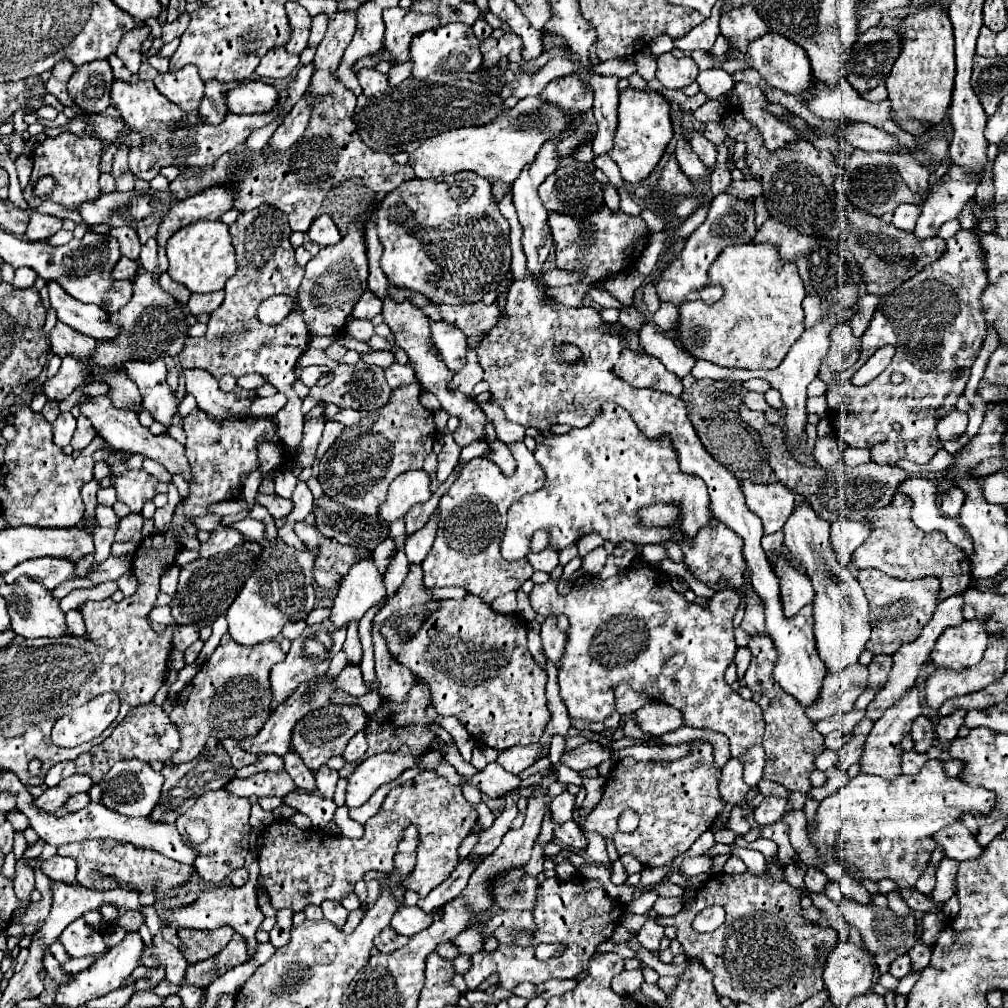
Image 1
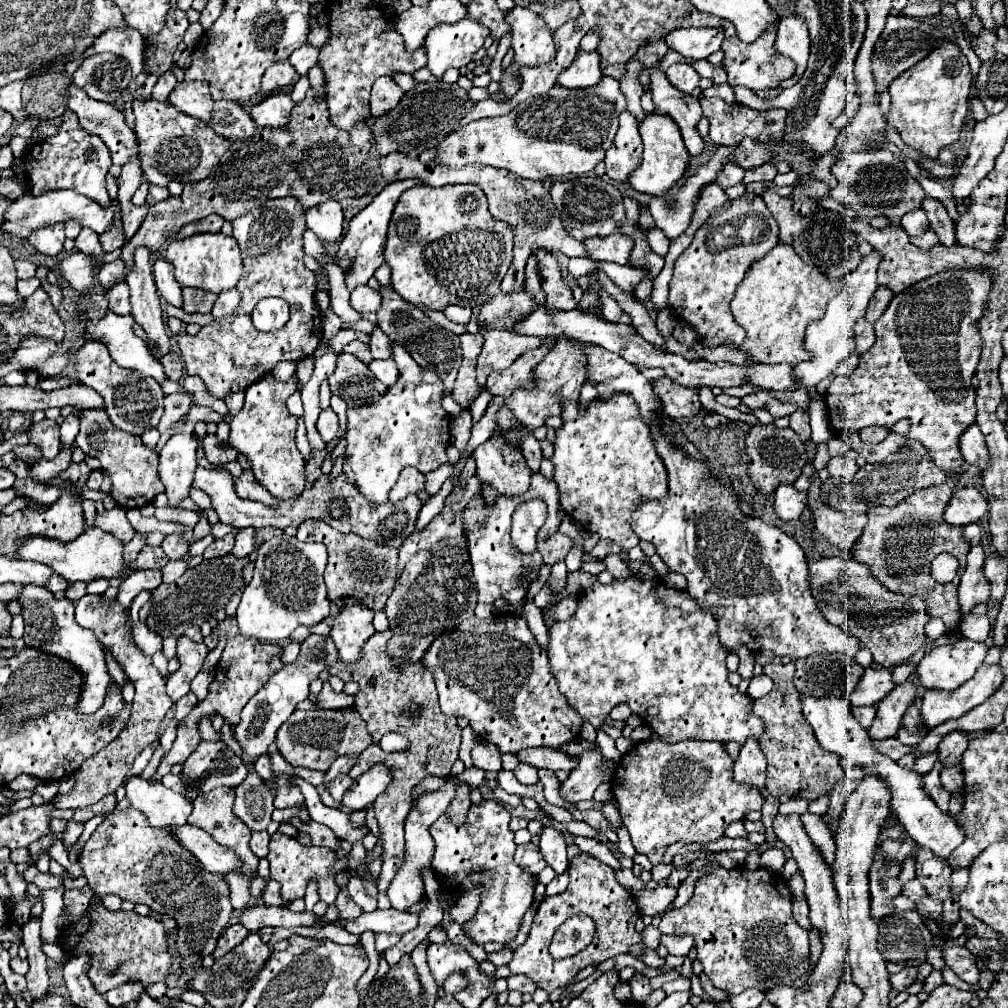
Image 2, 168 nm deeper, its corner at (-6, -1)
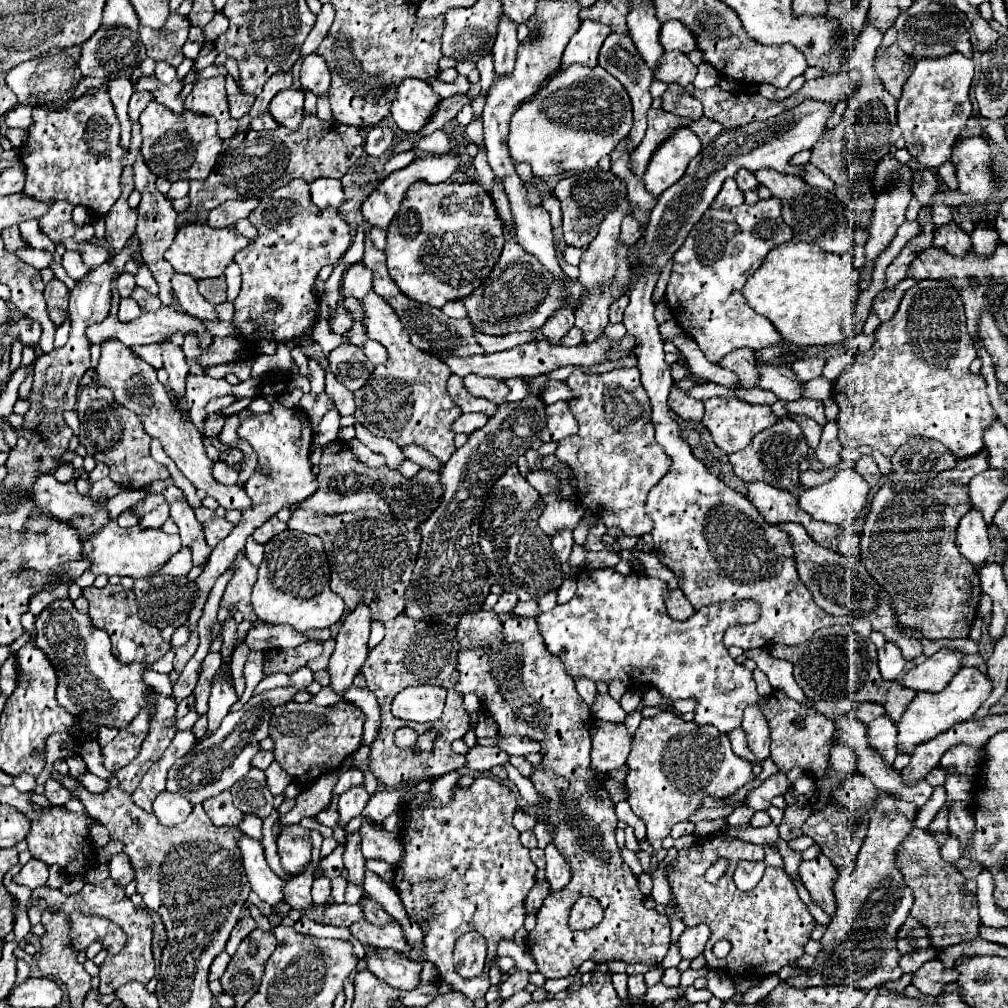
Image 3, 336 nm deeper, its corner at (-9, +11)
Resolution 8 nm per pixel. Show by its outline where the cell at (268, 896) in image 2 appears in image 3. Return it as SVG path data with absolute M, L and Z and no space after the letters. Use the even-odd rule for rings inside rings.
M311 830L312 844L312 860L307 869L299 875L295 875L293 879L285 881L287 889L285 889L285 899L287 903L295 909L295 911L305 911L309 907L313 907L313 899L311 899L311 883L313 883L313 873L318 866L321 856L320 850L323 837L318 831Z

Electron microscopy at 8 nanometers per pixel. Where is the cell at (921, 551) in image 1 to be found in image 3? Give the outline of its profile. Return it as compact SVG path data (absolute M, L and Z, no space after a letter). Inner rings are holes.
M987 449L977 455L957 461L955 469L939 473L935 479L925 483L893 483L885 481L871 501L869 515L861 533L861 561L871 577L891 595L891 603L901 625L923 633L923 637L935 639L959 639L969 637L971 623L977 617L977 603L981 595L979 573L975 567L961 557L955 545L955 529L961 517L971 509L967 485L977 475L987 471Z

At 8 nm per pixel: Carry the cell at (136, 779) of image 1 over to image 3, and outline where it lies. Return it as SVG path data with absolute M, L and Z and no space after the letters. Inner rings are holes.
M169 791L161 793L153 803L155 817L159 819L159 823L167 827L175 827L183 823L189 817L191 809L193 805L185 797L181 797L179 793L169 793Z

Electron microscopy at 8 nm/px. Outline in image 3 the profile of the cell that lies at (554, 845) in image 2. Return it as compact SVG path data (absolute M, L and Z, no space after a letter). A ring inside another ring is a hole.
M553 843L547 845L547 849L545 849L545 859L547 859L545 879L547 879L547 883L549 883L549 889L551 889L551 891L563 889L563 887L569 883L571 871L569 871L567 861L565 861L563 855L555 849Z

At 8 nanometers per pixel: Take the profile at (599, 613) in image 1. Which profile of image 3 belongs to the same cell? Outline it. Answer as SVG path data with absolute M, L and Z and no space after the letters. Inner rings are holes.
M611 567L603 569L581 569L577 573L577 593L569 603L555 605L549 613L543 613L537 619L539 633L549 649L549 653L557 655L571 677L585 675L593 681L613 681L621 679L629 689L655 687L665 699L699 699L699 707L695 711L695 721L699 725L715 725L719 731L729 733L737 729L743 721L743 711L757 703L761 697L755 689L755 679L749 669L739 665L723 645L723 633L731 625L739 623L755 623L759 619L759 605L751 599L743 601L723 601L713 604L685 623L679 623L667 615L665 609L667 583L659 579L649 579L643 575L621 575Z

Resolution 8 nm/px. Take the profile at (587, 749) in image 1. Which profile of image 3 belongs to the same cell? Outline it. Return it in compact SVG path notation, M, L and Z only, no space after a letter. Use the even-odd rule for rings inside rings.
M511 735L511 737L499 737L499 747L507 751L509 755L529 755L529 753L539 753L539 743L521 737L521 735Z

